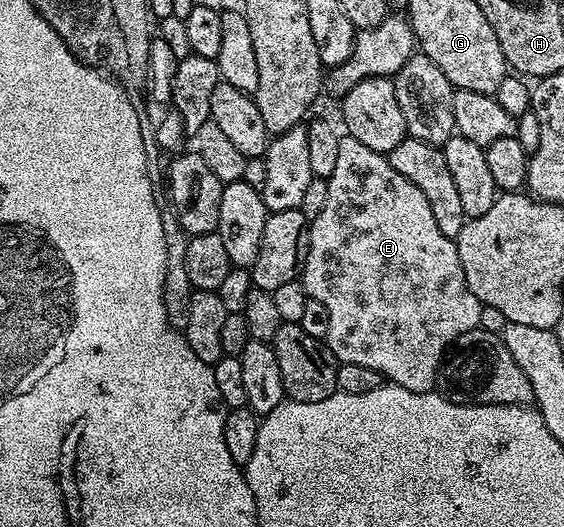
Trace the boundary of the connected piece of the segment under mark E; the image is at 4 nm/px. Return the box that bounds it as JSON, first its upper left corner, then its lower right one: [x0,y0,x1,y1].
[300,135,481,393]

